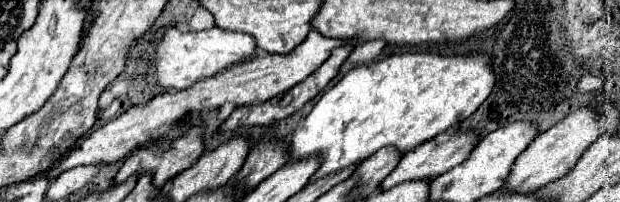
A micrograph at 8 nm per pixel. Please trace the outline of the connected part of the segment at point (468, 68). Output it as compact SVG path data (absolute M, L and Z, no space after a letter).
M395 54L371 66L353 68L331 90L327 90L319 98L319 102L309 112L309 116L291 134L287 154L291 160L303 160L309 156L321 158L321 166L311 176L309 184L329 176L331 172L339 172L347 166L359 164L385 146L391 146L397 152L405 154L417 148L419 144L439 136L453 124L459 124L465 118L469 118L491 94L493 84L495 84L495 76L491 72L489 58L483 54L475 54L475 56Z

